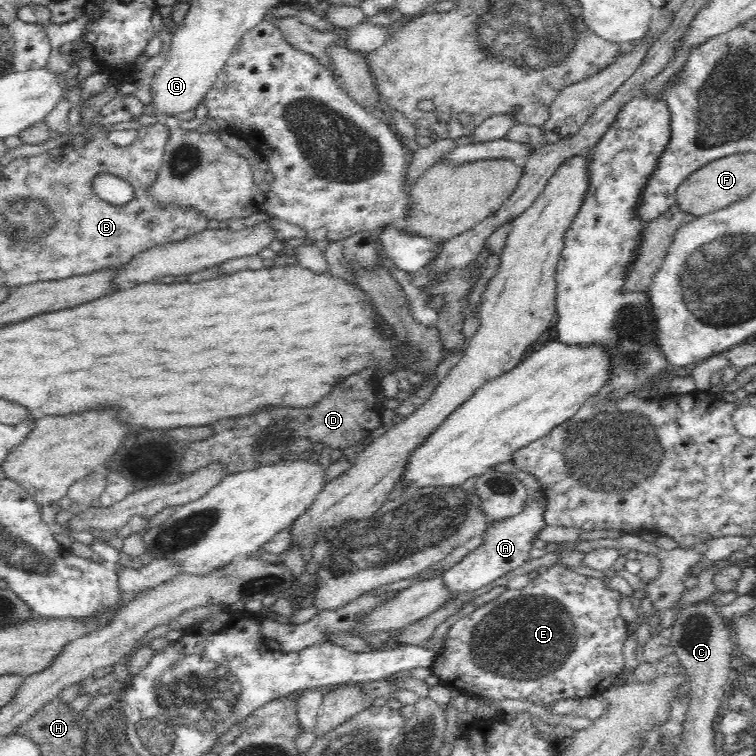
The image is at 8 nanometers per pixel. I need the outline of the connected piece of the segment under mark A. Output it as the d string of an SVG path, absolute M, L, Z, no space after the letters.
M543 487L535 494L534 498L524 506L524 510L508 520L496 520L491 522L488 532L483 535L482 546L469 552L456 566L442 572L442 581L446 583L446 589L450 591L450 601L456 600L460 594L473 592L473 590L490 586L498 578L503 578L508 572L520 567L530 559L529 552L533 540L537 539L539 532L547 525L543 514L545 510L539 504L539 498L545 497Z

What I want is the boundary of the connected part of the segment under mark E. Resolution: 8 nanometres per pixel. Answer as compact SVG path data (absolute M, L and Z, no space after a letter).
M560 561L552 567L540 568L538 569L539 576L531 580L522 590L508 589L495 600L484 604L484 606L476 607L474 612L470 612L468 616L462 616L458 622L454 622L445 636L443 647L436 652L437 656L431 666L431 672L438 676L439 683L476 698L481 697L493 699L494 701L504 698L528 700L534 705L541 705L549 710L553 703L566 700L566 698L602 697L605 690L614 686L612 684L618 680L618 675L623 672L625 664L622 648L629 630L620 612L620 602L623 596L618 591L612 590L606 581L576 574L576 572L570 571L570 568L570 566L564 565Z

